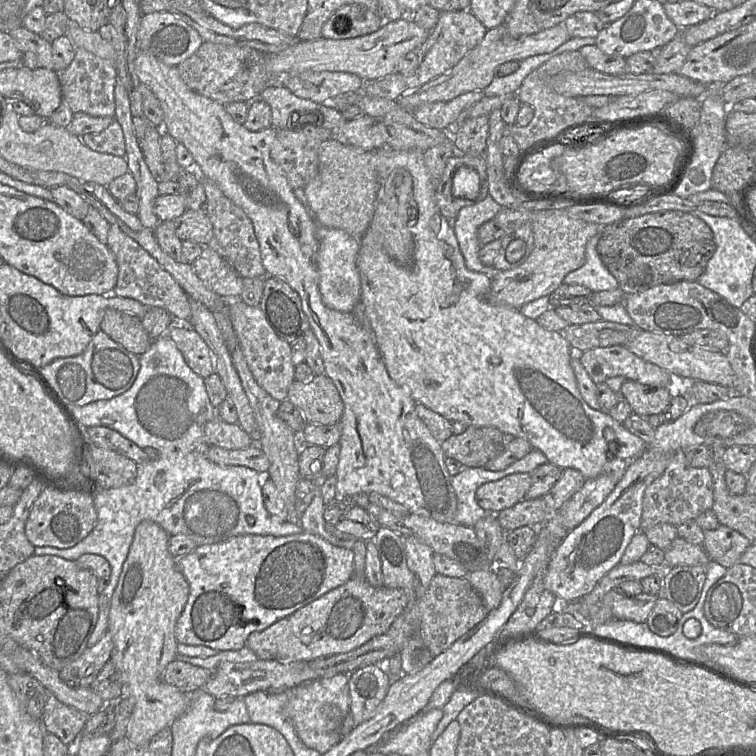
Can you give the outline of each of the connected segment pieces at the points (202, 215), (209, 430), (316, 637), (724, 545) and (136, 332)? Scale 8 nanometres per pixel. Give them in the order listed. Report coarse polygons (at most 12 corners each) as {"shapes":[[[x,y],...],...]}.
{"shapes":[[[186,210],[172,222],[176,235],[207,246],[213,226],[207,212]],[[219,415],[206,423],[208,445],[244,449],[255,439]],[[353,576],[246,645],[264,660],[347,653],[384,634],[403,590]],[[724,525],[703,531],[710,560],[727,569],[750,546]],[[108,309],[100,329],[137,356],[152,343],[141,318]]]}

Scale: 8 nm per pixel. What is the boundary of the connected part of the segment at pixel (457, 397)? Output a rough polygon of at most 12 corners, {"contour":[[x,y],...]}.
{"contour":[[388,147],[413,263],[360,241],[389,376],[467,427],[599,476],[645,444],[577,387],[575,352],[487,299],[424,152]]}

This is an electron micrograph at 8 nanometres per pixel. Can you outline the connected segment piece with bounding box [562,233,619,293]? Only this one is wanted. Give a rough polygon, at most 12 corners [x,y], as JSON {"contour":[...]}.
{"contour":[[599,233],[585,248],[585,263],[563,284],[593,292],[614,290],[618,281],[598,252]]}

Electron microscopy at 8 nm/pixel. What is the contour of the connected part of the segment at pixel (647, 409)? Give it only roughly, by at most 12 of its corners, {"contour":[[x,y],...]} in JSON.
{"contour":[[625,379],[619,393],[633,413],[660,415],[672,387],[651,387]]}

